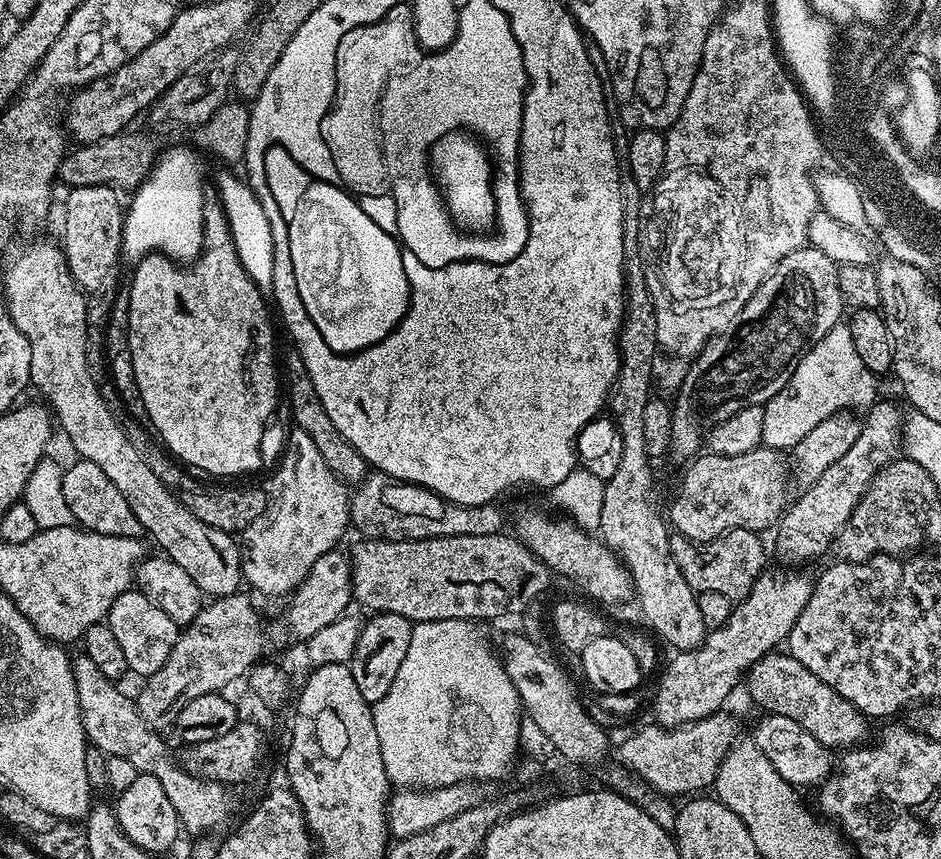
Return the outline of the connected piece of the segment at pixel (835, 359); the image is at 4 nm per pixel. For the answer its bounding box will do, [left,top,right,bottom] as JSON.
[763,323,878,450]

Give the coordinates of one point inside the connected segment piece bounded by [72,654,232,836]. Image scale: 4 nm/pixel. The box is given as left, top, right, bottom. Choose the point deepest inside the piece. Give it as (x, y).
(112, 724)

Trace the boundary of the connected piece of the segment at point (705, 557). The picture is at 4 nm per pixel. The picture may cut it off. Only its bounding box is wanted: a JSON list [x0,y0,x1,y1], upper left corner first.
[668,530,766,602]

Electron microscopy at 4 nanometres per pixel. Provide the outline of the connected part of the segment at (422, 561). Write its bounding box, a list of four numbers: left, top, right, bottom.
[350,534,550,622]

